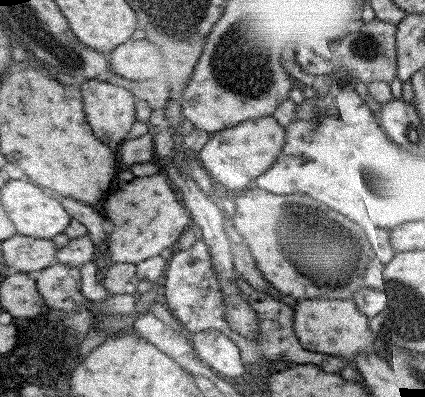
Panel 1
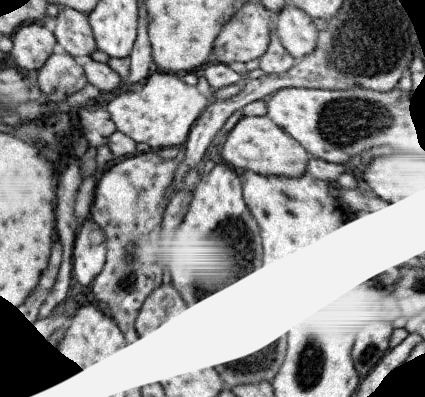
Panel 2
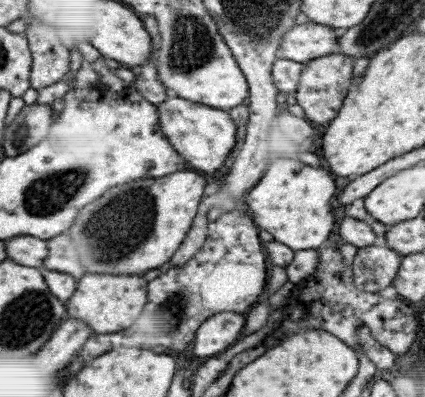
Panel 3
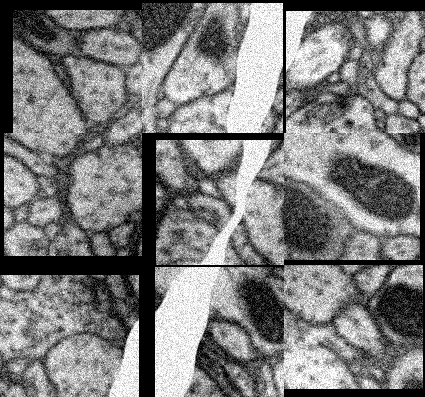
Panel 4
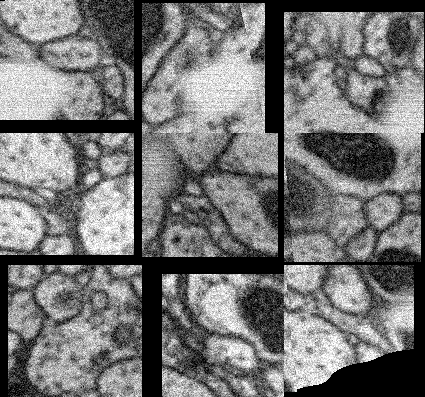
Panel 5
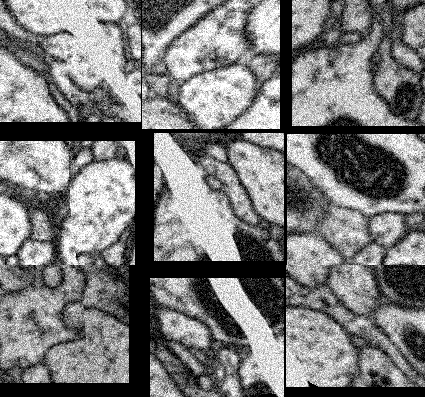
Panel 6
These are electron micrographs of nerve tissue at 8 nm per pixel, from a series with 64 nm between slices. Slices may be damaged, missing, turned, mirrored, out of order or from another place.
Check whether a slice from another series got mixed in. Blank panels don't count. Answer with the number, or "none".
none

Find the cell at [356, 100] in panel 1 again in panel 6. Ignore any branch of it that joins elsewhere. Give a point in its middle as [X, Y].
[325, 107]

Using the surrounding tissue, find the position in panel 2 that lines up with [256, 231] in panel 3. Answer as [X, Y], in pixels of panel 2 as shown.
[150, 149]

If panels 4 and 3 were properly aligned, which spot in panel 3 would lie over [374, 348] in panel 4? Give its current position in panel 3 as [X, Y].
[56, 354]

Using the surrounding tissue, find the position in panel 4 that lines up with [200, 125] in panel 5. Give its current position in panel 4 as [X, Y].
[212, 106]

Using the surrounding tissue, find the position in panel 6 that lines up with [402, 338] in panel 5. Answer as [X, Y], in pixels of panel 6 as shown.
[413, 345]

